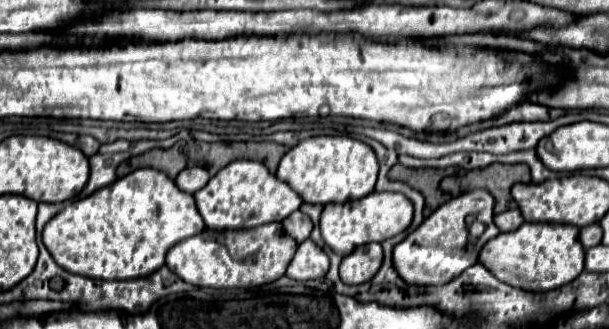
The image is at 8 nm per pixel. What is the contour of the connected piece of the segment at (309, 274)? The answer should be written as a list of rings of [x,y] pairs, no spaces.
[[[311,239],[303,241],[293,257],[293,261],[287,267],[287,277],[297,281],[309,281],[319,279],[329,269],[329,257],[327,253],[315,245]]]

